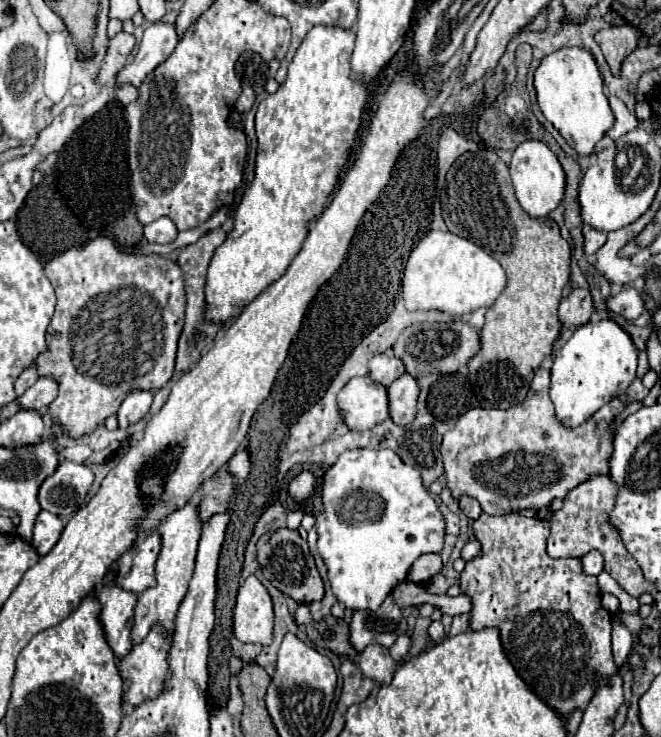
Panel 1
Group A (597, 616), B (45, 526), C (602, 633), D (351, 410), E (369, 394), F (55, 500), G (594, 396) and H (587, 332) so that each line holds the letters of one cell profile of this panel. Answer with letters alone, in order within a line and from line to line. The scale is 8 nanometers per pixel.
A C
B
D E
F
G H

